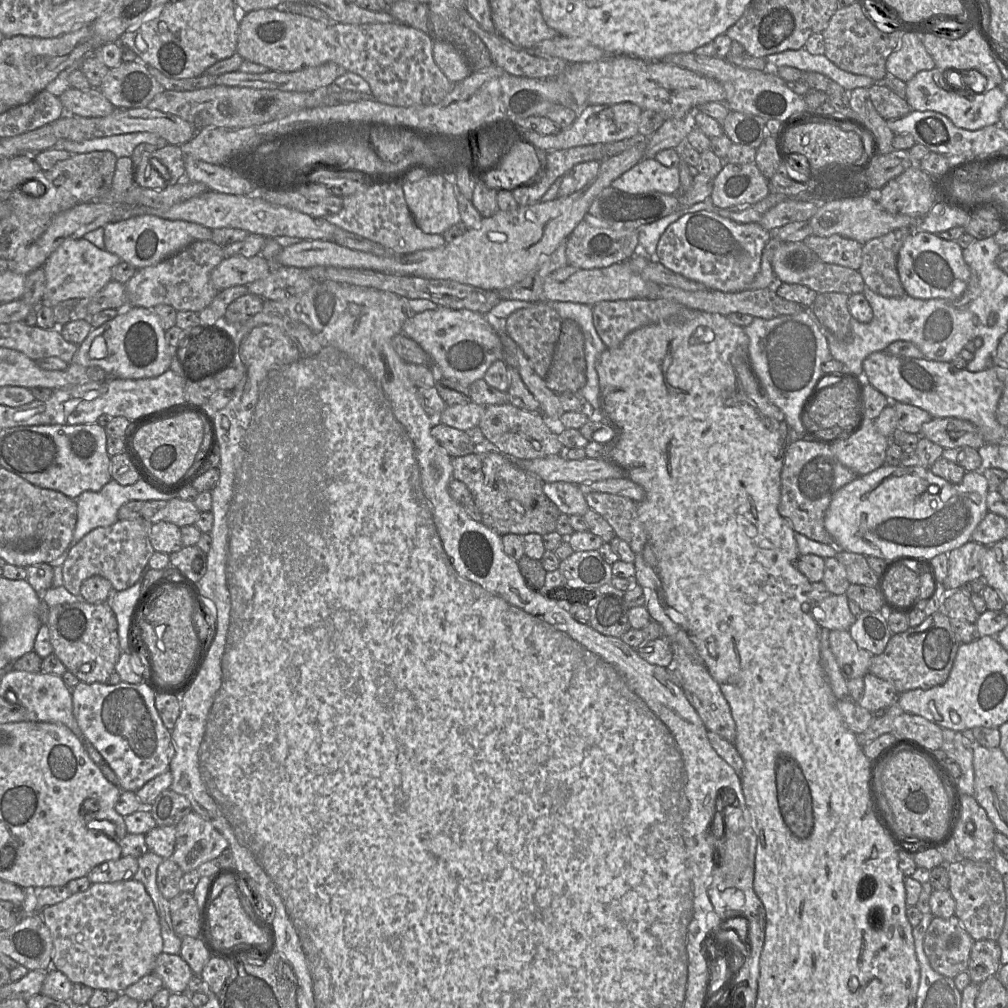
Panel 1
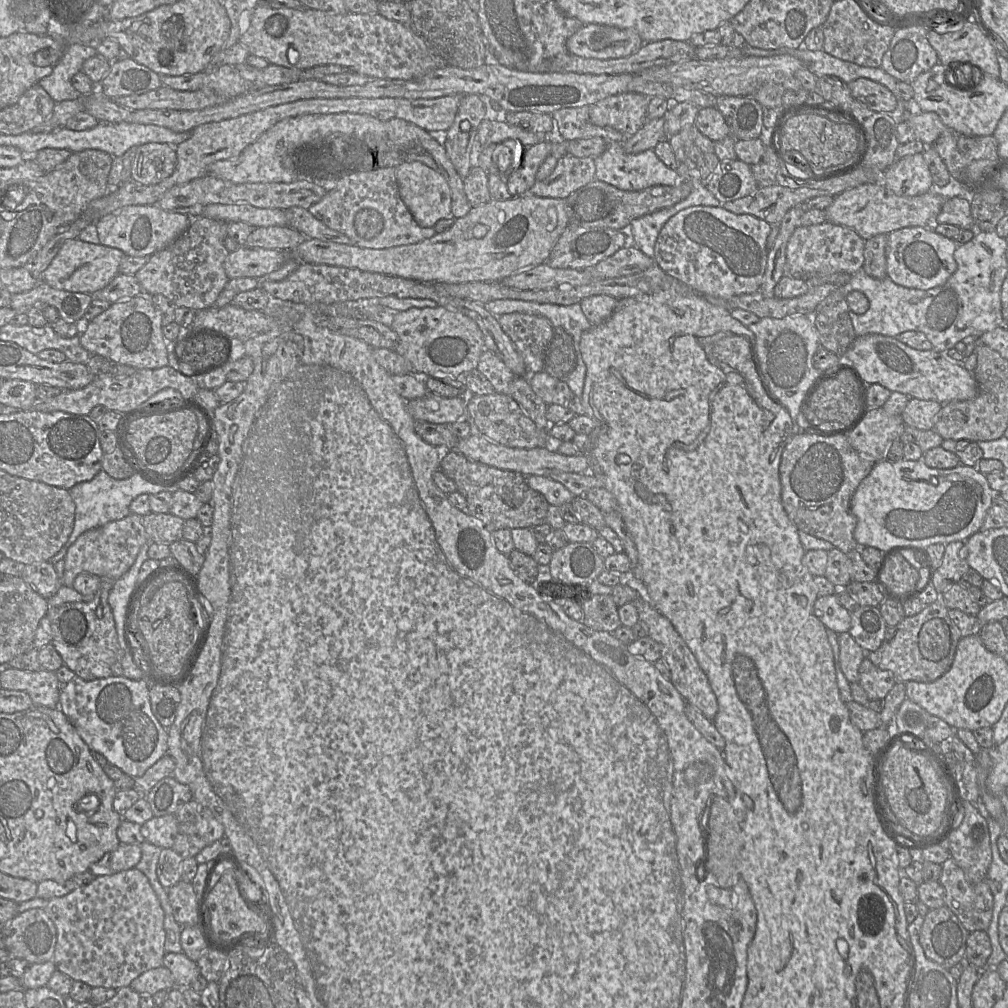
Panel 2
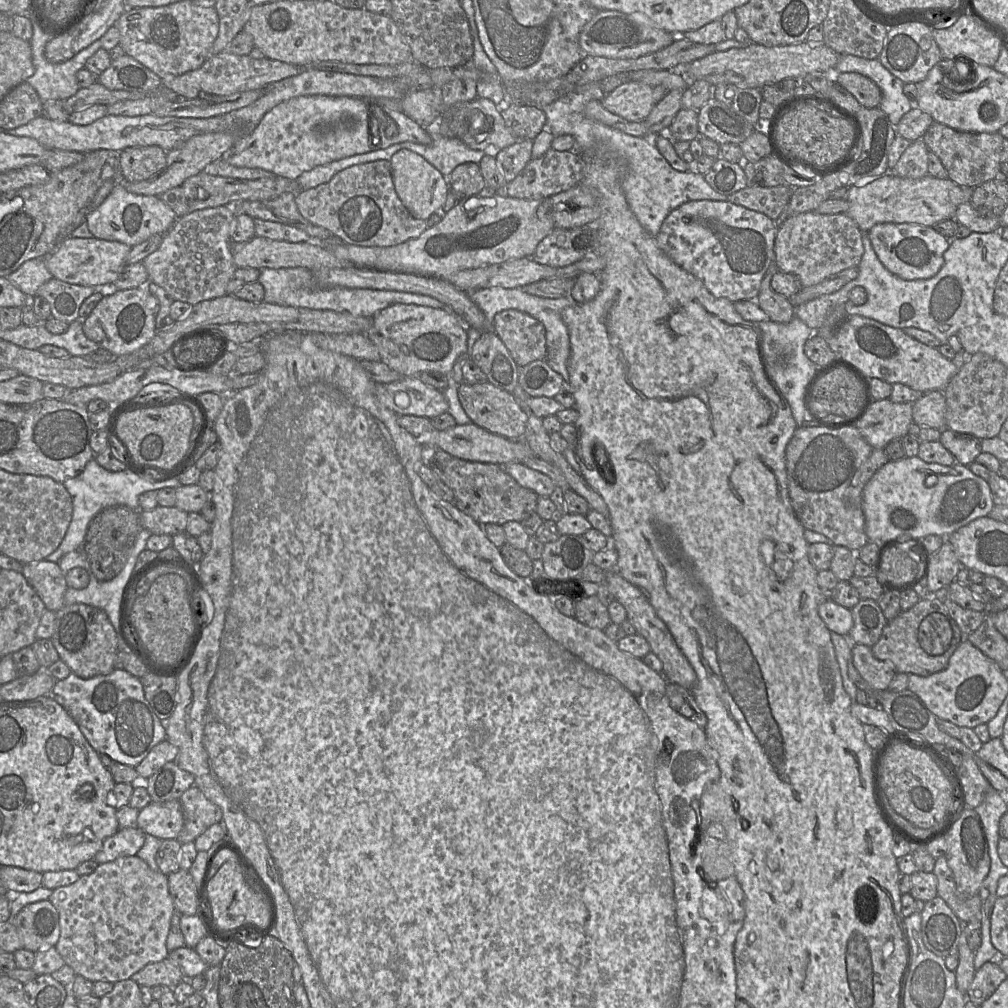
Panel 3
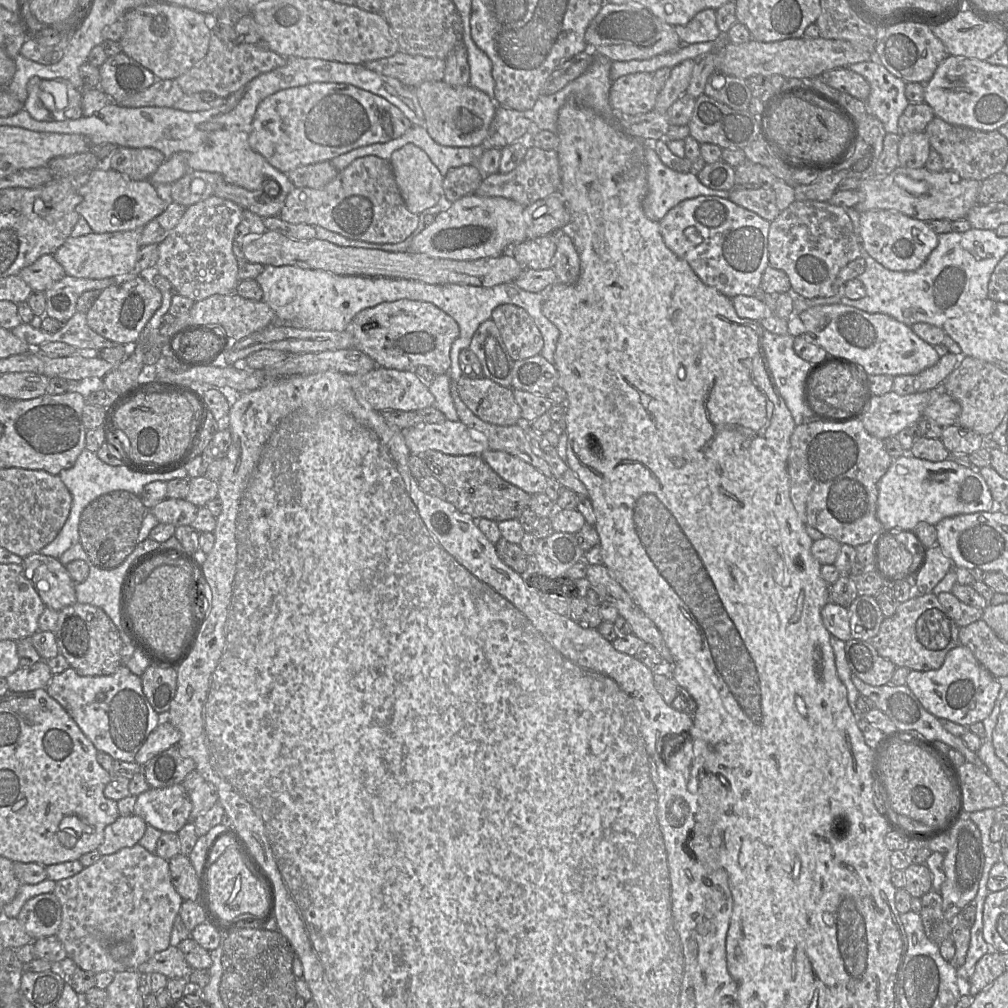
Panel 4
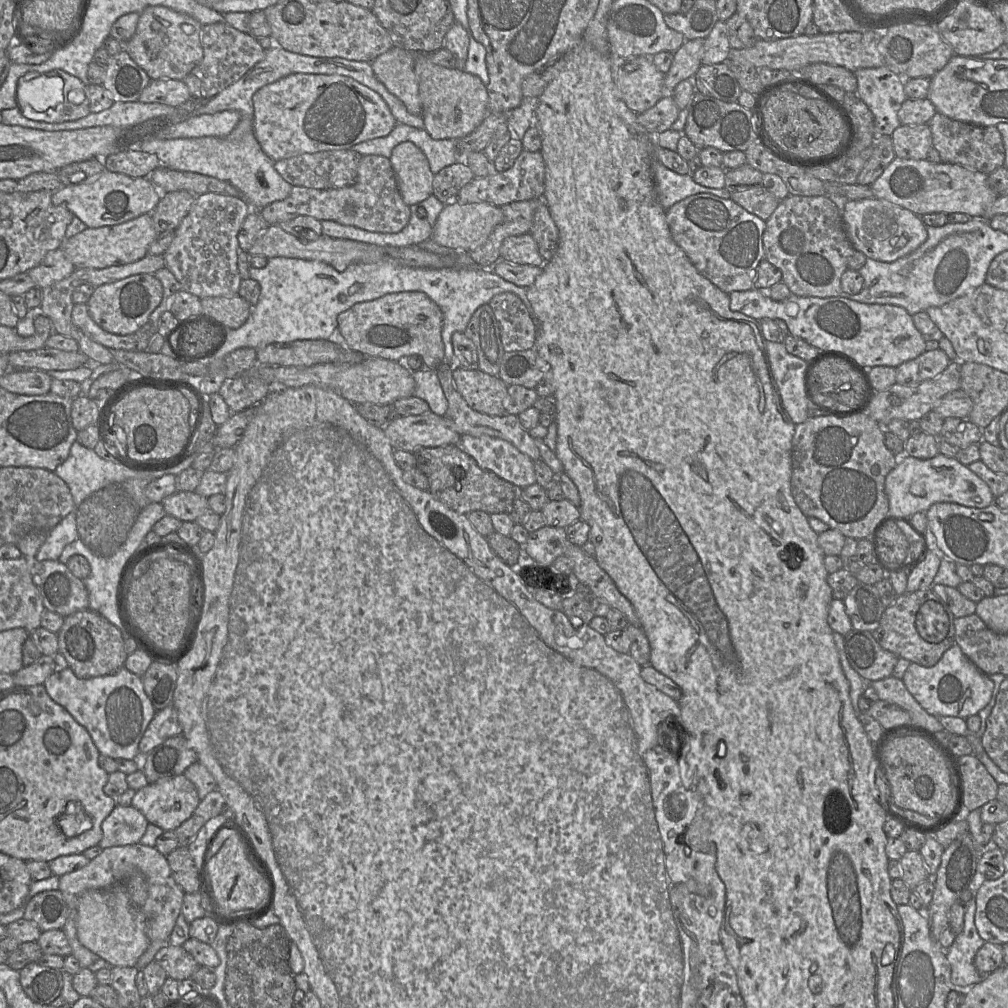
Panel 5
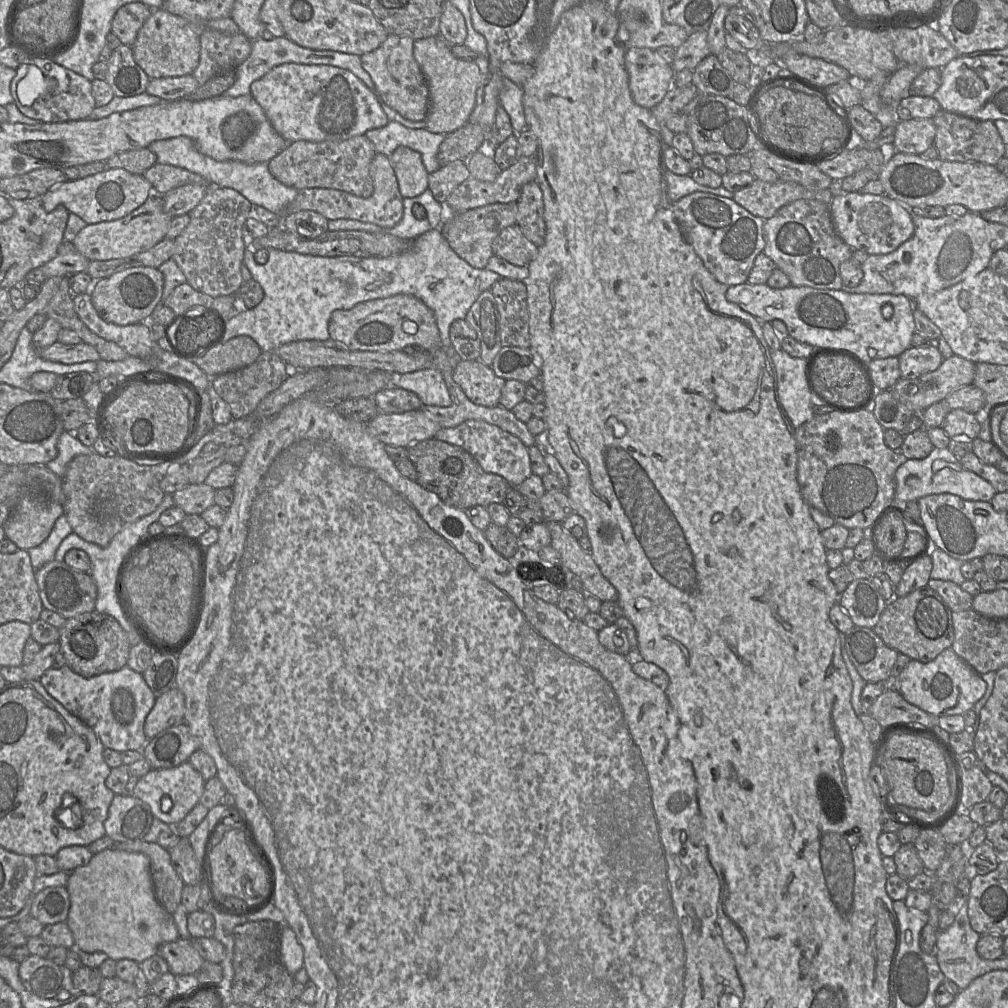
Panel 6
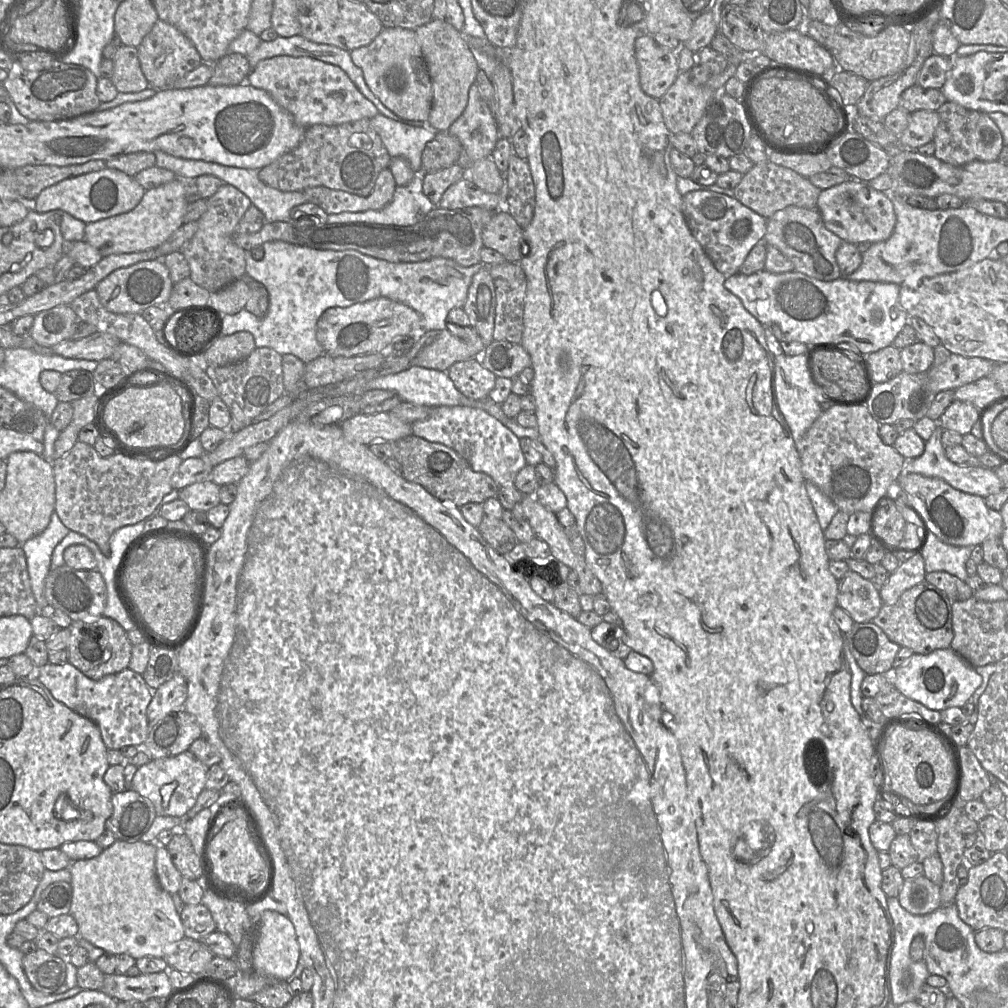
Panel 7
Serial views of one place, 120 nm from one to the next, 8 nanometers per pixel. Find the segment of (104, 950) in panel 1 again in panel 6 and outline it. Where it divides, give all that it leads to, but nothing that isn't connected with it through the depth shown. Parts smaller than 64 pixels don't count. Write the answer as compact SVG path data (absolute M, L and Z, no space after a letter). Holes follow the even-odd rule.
M143 840L116 843L114 847L129 852L140 852L149 857L155 895L160 904L173 915L181 903L185 884L172 864L168 849L157 842Z

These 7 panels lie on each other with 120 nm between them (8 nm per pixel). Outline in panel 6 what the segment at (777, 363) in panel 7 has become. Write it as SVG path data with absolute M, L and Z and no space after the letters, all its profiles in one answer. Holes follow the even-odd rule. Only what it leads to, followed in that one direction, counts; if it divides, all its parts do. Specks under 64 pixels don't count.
M770 350L776 372L777 400L797 429L814 417L813 406L829 405L811 390L808 379L809 358L790 356L784 350Z

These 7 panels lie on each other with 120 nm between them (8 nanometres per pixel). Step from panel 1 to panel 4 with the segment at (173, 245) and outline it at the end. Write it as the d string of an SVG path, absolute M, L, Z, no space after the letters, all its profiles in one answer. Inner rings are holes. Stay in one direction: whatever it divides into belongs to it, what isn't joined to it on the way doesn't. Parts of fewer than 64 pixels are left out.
M104 163L91 171L85 182L80 183L78 193L83 199L76 211L88 223L92 232L98 234L142 230L148 222L163 213L169 204L161 199L148 180L130 180Z

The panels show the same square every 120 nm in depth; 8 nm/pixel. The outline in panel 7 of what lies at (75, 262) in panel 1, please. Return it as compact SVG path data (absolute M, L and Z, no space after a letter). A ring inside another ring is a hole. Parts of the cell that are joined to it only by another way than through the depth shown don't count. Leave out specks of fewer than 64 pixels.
M186 180L171 182L145 191L138 205L129 212L87 223L84 241L97 249L102 257L154 249L167 240L182 224L188 206L185 199Z

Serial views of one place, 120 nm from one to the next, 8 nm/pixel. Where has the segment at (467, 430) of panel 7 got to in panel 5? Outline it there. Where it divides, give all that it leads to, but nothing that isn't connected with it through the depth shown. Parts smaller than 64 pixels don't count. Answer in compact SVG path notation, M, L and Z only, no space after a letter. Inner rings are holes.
M463 434L460 436L456 446L470 455L481 468L495 473L498 477L510 482L518 489L523 489L536 483L533 460L509 441L488 435L472 436Z

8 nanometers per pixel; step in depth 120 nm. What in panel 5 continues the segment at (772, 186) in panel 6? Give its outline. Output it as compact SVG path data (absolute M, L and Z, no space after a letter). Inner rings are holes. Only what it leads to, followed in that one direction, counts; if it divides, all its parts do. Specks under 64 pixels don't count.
M761 184L731 193L731 200L764 221L770 218L781 202Z

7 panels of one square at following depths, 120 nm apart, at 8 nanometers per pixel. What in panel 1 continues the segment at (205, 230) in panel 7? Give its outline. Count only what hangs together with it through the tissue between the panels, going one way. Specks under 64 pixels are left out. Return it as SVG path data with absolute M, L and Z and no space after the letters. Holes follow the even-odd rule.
M211 240L193 242L154 266L138 269L136 273L123 284L127 296L127 306L153 309L157 305L165 304L172 306L176 311L199 313L213 301L218 293L210 281L210 275L213 269L225 258L223 247L215 244Z

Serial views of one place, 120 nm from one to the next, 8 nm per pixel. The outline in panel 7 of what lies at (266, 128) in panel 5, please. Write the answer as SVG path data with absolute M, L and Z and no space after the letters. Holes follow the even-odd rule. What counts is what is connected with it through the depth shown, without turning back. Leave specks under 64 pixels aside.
M275 56L261 60L252 68L246 83L266 91L305 128L315 124L339 125L360 119L372 119L379 111L337 65L310 57Z

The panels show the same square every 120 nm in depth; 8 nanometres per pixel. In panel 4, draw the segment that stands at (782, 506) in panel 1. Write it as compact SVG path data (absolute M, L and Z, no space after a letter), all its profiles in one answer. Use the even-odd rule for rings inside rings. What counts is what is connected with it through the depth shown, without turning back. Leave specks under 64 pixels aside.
M824 418L796 425L790 437L787 460L790 499L800 519L824 536L854 547L874 541L884 528L877 518L878 483L893 462L884 441L871 435L860 418L837 422Z

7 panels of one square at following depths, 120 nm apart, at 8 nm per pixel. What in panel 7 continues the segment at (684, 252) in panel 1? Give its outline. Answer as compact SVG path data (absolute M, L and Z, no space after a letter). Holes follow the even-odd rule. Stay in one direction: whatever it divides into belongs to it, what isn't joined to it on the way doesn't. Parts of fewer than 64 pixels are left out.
M709 190L691 191L682 197L686 223L715 268L726 277L739 273L751 249L762 242L767 219L743 205L736 198Z

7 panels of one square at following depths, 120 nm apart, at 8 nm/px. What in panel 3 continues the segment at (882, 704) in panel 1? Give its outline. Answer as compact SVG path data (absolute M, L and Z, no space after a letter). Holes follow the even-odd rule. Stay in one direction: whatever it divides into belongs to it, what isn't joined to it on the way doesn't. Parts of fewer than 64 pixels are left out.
M856 643L851 648L853 665L860 676L875 690L886 690L897 673L891 662L877 659L871 647Z

